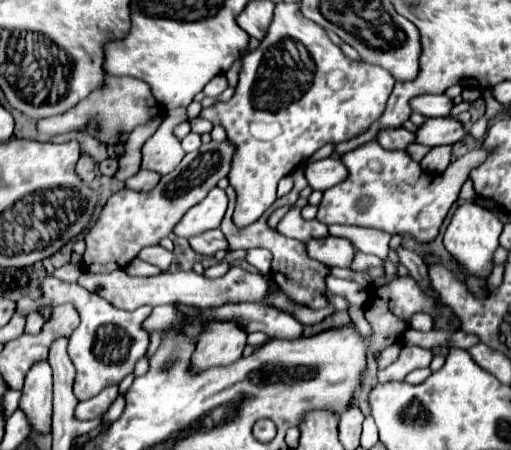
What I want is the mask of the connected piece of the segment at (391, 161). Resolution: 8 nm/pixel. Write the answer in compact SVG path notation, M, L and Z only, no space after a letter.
M376 140L366 142L360 148L340 156L344 166L348 168L348 176L340 184L324 192L324 198L318 208L318 220L324 224L354 224L354 226L378 228L382 232L388 232L390 236L400 234L400 236L410 236L418 244L430 244L438 236L438 230L450 206L456 202L460 186L466 182L470 170L478 166L484 158L486 158L486 152L480 148L474 148L466 156L452 162L448 170L444 170L442 174L430 174L430 172L424 172L420 164L414 162L404 150L384 150Z

